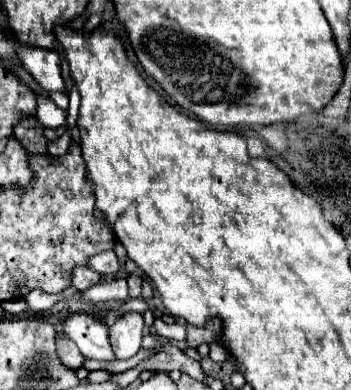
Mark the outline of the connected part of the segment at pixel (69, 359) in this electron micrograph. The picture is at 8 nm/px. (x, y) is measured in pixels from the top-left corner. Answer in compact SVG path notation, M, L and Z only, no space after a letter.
M56 335L56 353L60 357L60 361L70 367L70 369L78 369L84 361L84 357L80 355L78 347L72 343L72 339L68 339L66 335Z

